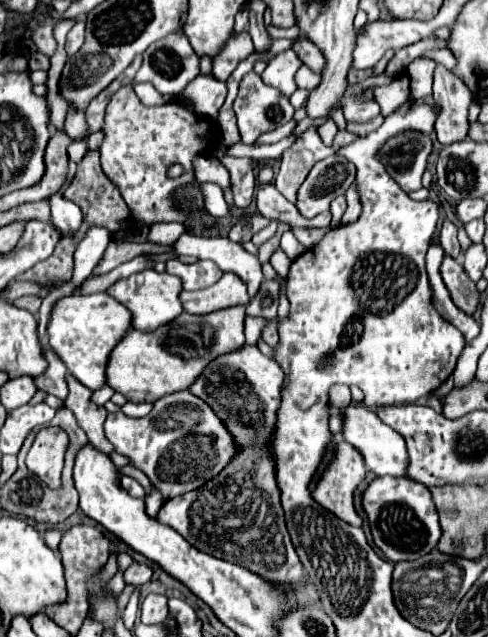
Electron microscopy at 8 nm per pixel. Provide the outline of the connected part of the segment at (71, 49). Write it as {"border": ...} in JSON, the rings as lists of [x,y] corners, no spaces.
{"border":[[[76,21],[68,33],[68,39],[66,39],[68,55],[72,57],[82,47],[82,43],[84,43],[84,21]]]}

